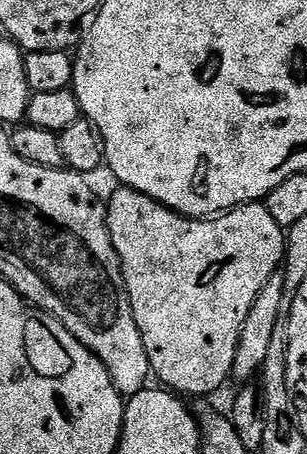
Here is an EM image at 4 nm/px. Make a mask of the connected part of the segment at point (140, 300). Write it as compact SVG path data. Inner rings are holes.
M118 187L115 190L115 193L110 197L110 201L105 202L106 222L108 223L108 231L112 235L112 243L116 247L116 255L122 264L122 274L128 291L128 299L132 303L132 315L136 319L136 327L140 327L140 335L144 339L144 347L148 351L153 376L159 377L163 381L159 382L167 390L178 395L191 393L194 397L202 397L205 393L214 393L226 380L231 380L242 328L256 303L256 295L260 295L264 283L268 283L268 279L272 279L272 275L279 272L284 264L287 230L280 228L276 219L272 219L272 215L268 215L266 206L262 203L240 205L237 209L231 209L209 219L195 219L183 217L180 213L173 213L156 199L152 199L135 189Z

